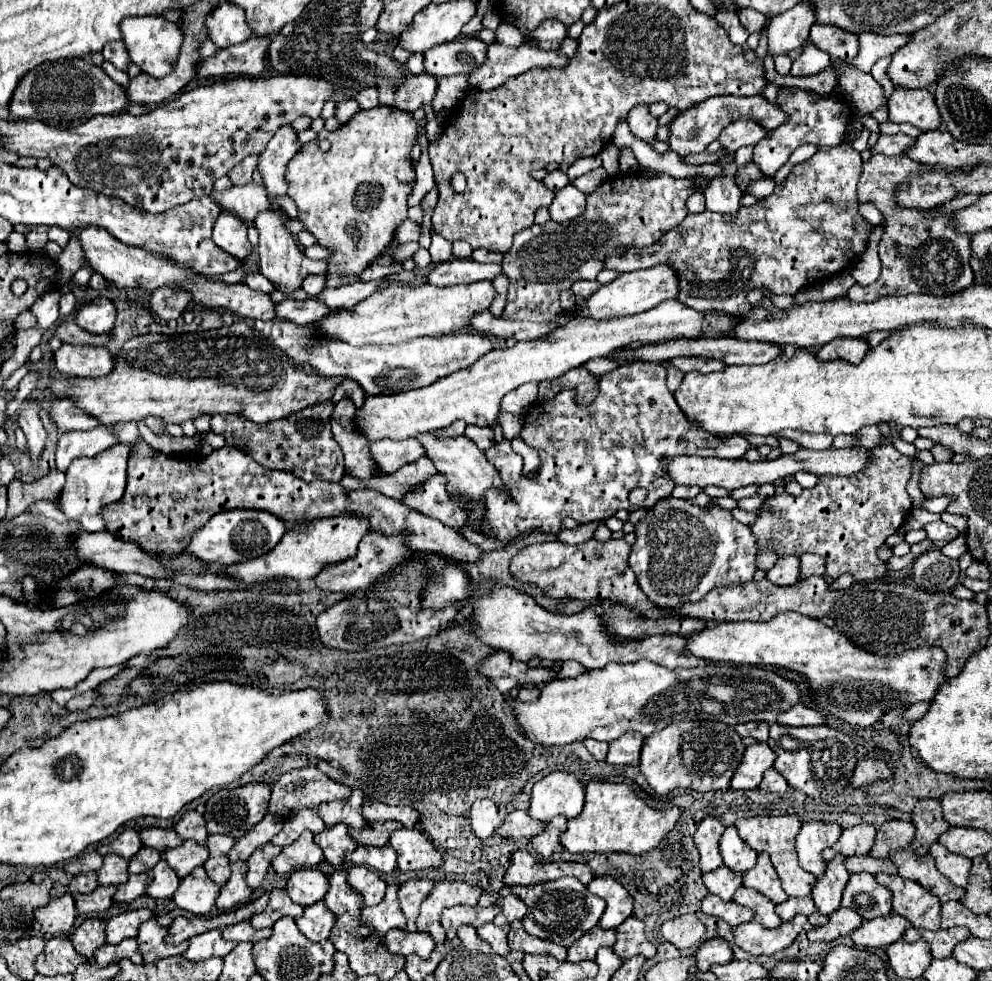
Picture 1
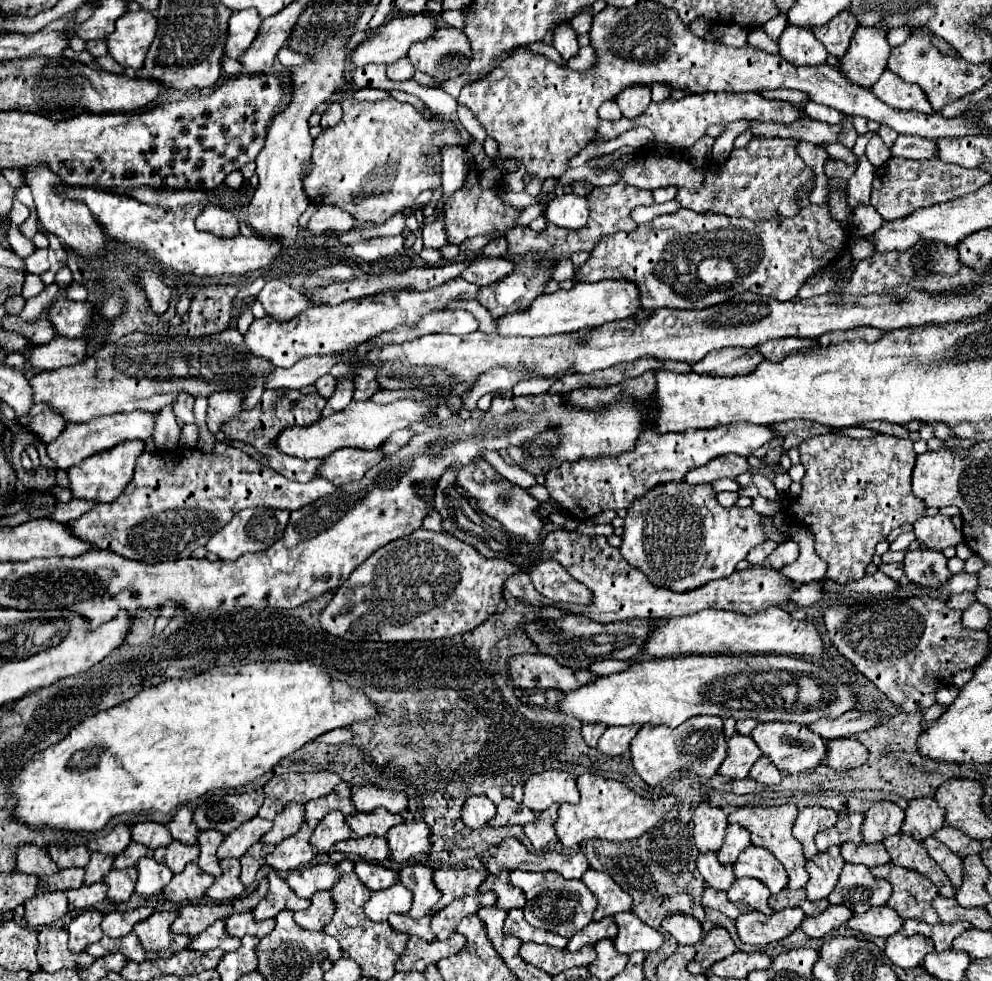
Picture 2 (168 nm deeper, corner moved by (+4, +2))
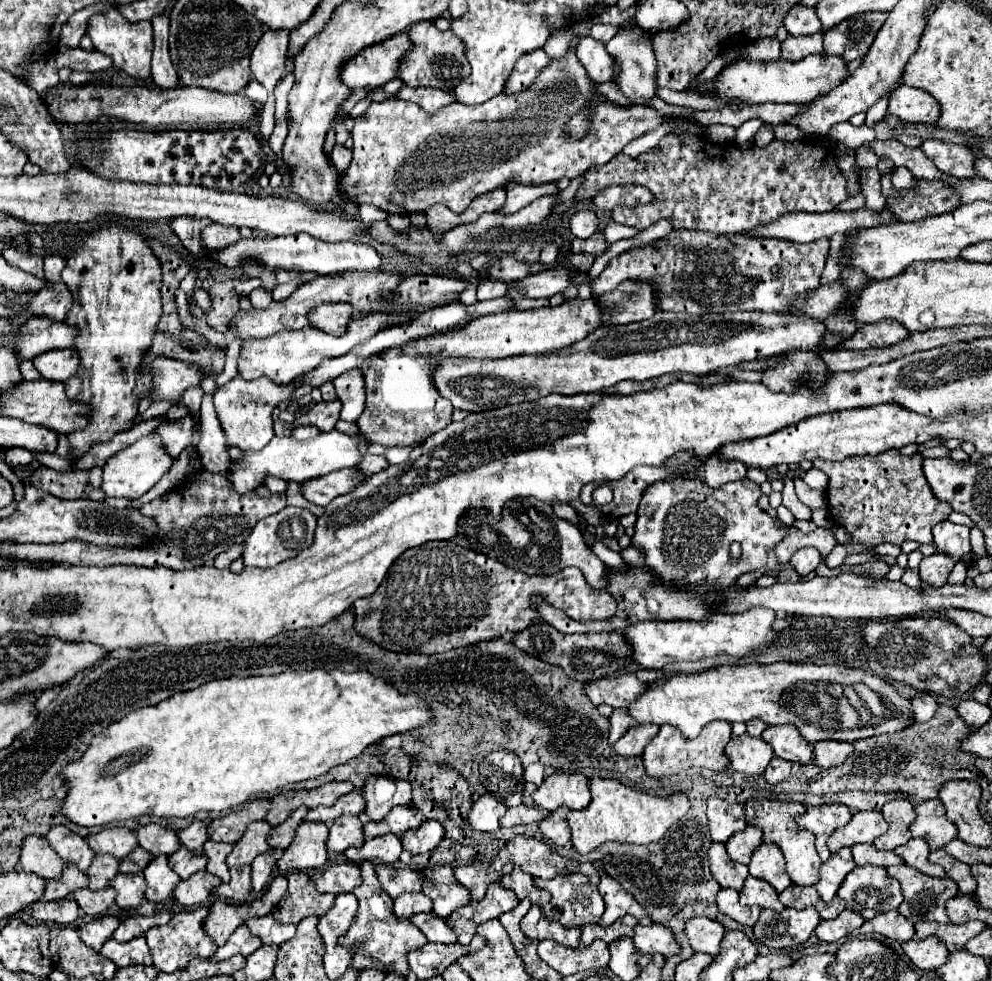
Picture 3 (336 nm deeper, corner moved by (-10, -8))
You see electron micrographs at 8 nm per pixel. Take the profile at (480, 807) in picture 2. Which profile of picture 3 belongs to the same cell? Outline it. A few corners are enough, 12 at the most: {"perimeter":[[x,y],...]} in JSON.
{"perimeter":[[492,794],[472,802],[468,822],[474,830],[494,832],[506,806]]}

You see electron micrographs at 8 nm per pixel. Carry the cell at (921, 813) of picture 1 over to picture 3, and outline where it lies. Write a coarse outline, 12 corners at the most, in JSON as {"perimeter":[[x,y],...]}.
{"perimeter":[[938,798],[914,806],[914,838],[938,850],[956,838]]}

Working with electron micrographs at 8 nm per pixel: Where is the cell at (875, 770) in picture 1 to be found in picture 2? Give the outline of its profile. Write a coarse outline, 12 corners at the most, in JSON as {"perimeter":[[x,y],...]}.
{"perimeter":[[856,738],[828,742],[826,766],[858,768],[868,760],[868,748]]}

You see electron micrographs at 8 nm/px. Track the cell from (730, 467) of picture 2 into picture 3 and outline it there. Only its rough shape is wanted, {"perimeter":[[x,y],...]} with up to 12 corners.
{"perimeter":[[734,460],[704,462],[704,480],[718,488],[746,476],[746,466]]}

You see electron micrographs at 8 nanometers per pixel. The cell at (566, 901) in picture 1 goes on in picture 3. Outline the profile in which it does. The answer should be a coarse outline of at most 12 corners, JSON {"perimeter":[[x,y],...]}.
{"perimeter":[[584,874],[534,878],[552,898],[542,910],[564,928],[604,914],[598,886]]}

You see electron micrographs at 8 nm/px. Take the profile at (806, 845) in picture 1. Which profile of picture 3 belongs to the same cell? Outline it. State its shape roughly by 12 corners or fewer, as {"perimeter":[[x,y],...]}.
{"perimeter":[[846,804],[806,808],[796,818],[816,836],[822,862],[830,858],[828,836],[846,826],[852,812]]}

